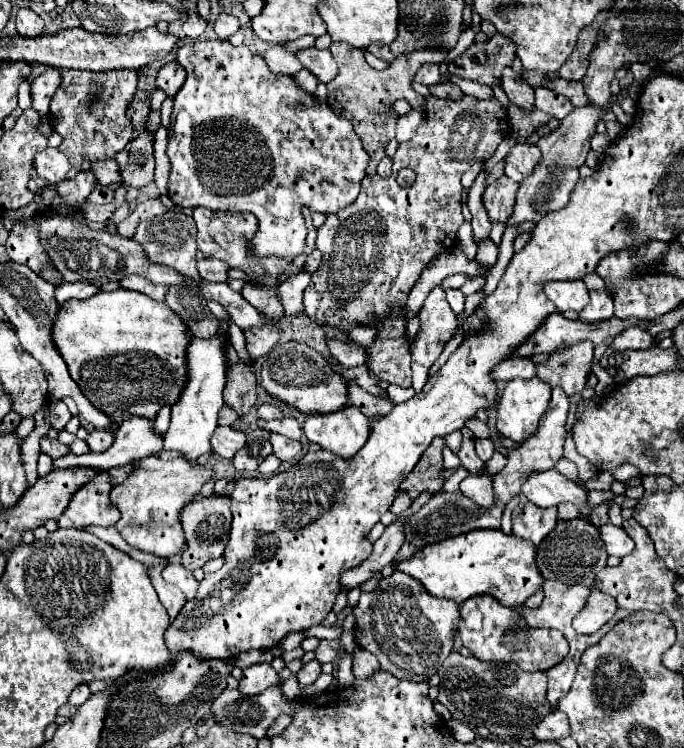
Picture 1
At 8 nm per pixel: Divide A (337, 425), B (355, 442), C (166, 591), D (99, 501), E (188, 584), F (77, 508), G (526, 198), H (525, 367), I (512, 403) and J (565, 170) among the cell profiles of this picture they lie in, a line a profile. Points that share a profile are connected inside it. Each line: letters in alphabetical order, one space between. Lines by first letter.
A B
C
D F
E
G J
H
I

